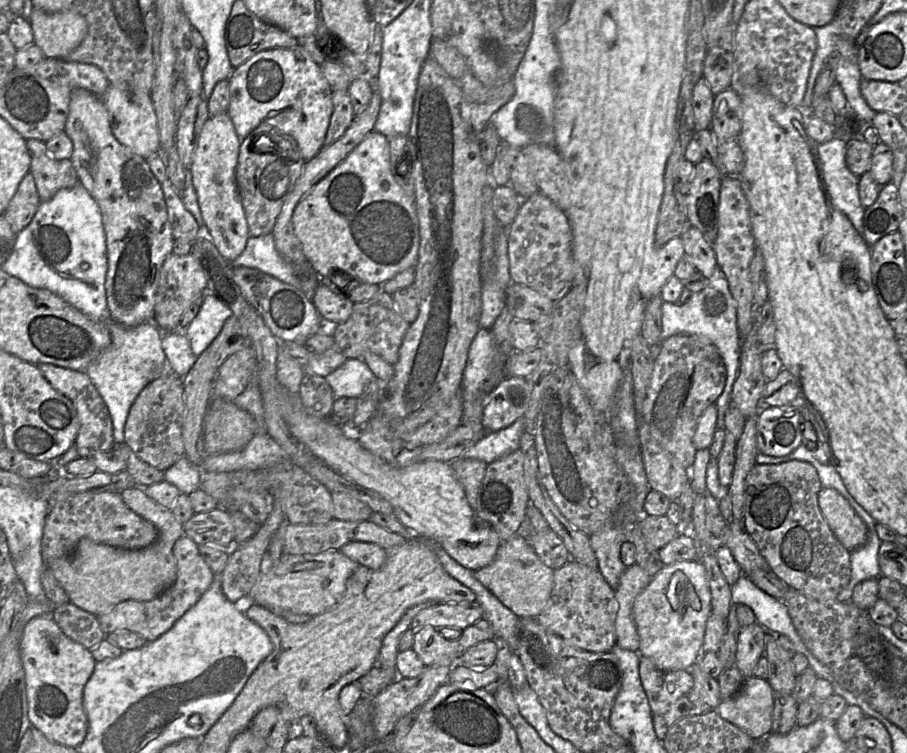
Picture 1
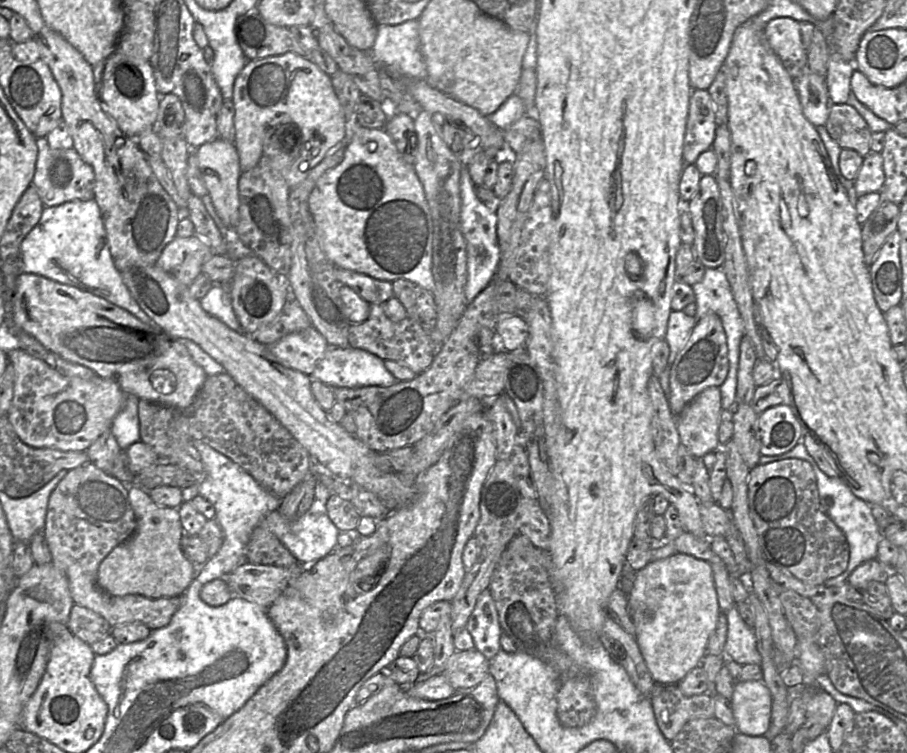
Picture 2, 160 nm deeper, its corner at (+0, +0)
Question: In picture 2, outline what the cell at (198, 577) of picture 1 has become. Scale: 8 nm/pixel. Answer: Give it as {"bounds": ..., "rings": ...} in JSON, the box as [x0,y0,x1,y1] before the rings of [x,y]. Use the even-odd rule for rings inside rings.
{"bounds":[42,463,182,631],"rings":[[[86,463],[68,470],[64,478],[50,494],[45,524],[42,530],[51,554],[51,562],[61,569],[67,579],[74,604],[92,610],[105,618],[112,627],[132,622],[140,622],[152,631],[166,626],[178,610],[182,595],[176,597],[148,598],[142,595],[113,596],[105,592],[97,583],[98,568],[105,557],[119,544],[135,533],[136,516],[128,499],[127,486],[115,477],[97,468],[93,463]]]}

